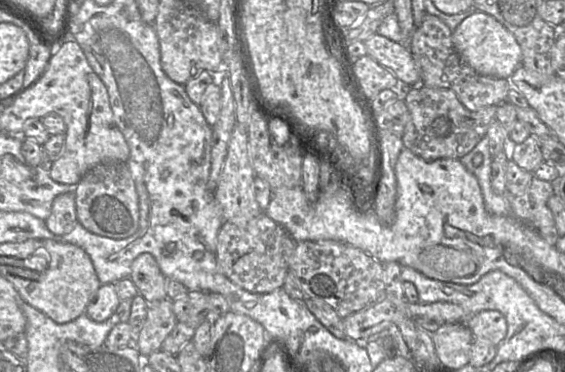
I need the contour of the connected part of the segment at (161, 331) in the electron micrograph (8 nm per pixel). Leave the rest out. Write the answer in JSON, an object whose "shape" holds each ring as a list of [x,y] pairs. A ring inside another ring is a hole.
{"shape":[[[166,298],[148,303],[147,317],[134,338],[134,345],[142,356],[161,350],[163,341],[176,323],[173,300]]]}

